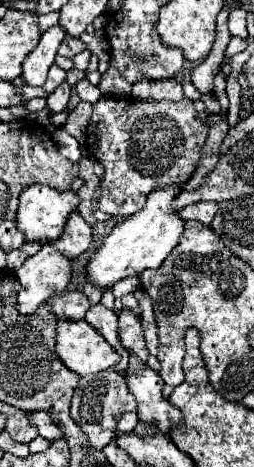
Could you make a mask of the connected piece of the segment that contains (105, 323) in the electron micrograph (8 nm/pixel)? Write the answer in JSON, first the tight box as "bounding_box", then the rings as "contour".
{"bounding_box":[86,304,128,373],"contour":[[[94,304],[88,312],[86,312],[86,320],[117,349],[121,355],[119,364],[113,367],[113,370],[119,373],[124,372],[128,367],[128,352],[121,346],[120,338],[118,338],[118,316],[108,310],[102,304]]]}

